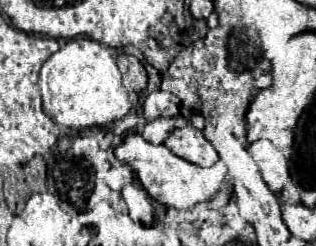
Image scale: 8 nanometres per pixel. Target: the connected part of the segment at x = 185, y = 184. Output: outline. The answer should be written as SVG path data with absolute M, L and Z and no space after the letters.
M137 133L127 135L127 139L115 149L115 155L137 173L143 189L149 193L151 199L173 209L191 209L199 203L205 203L221 187L227 175L227 167L223 163L209 169L191 165L185 159L175 157L165 145L153 145Z

